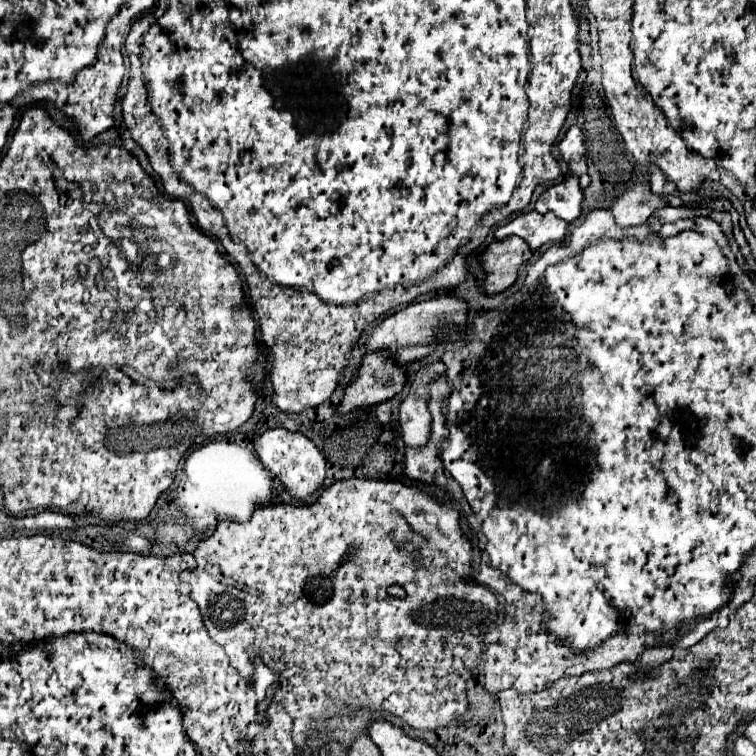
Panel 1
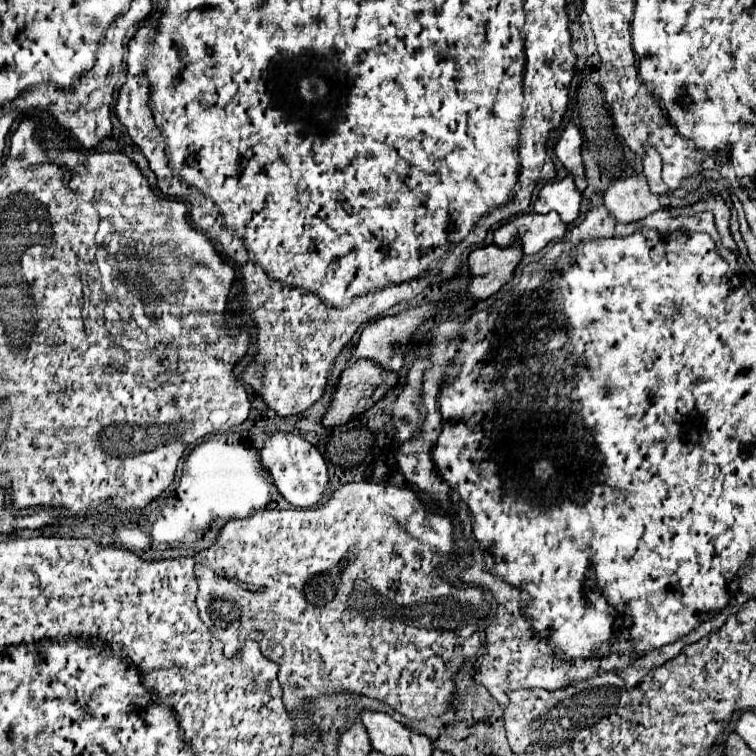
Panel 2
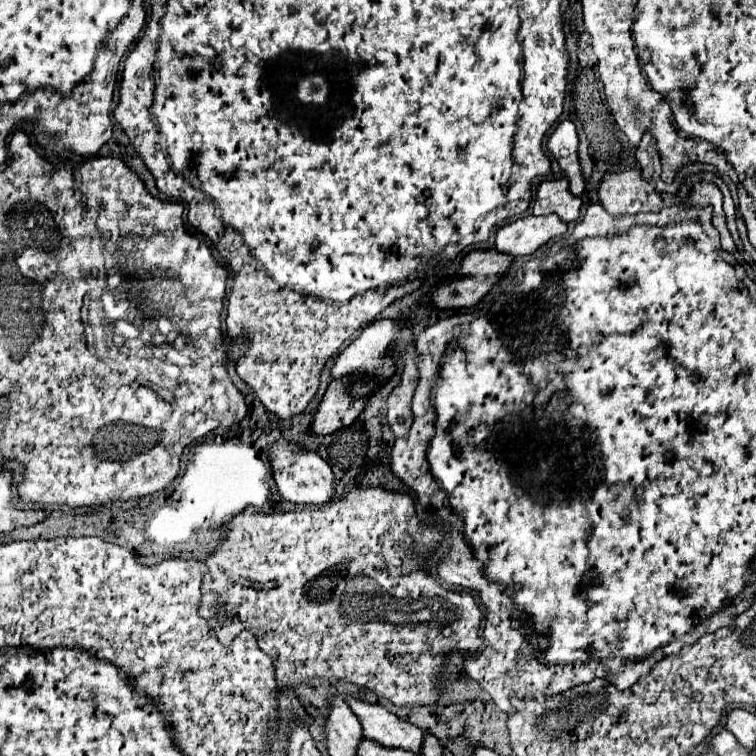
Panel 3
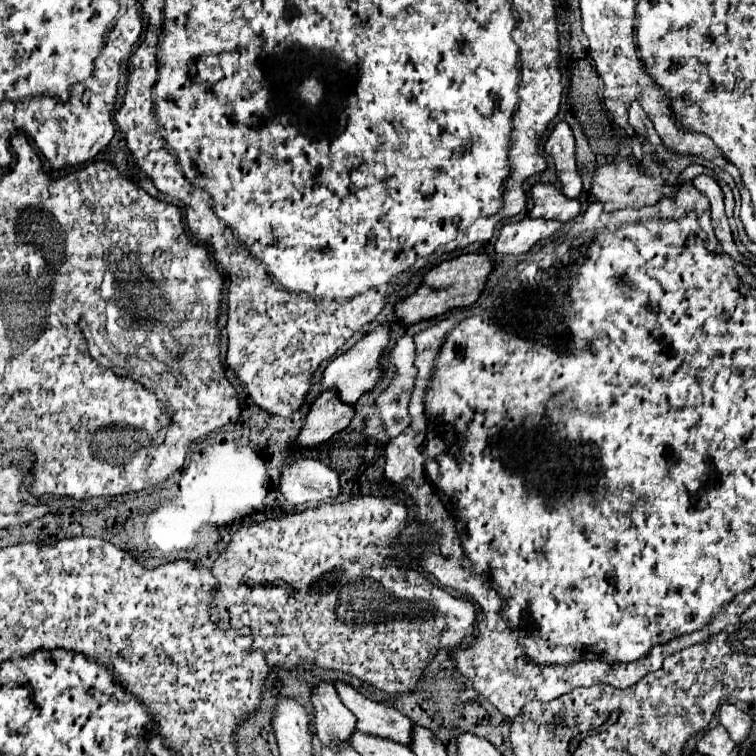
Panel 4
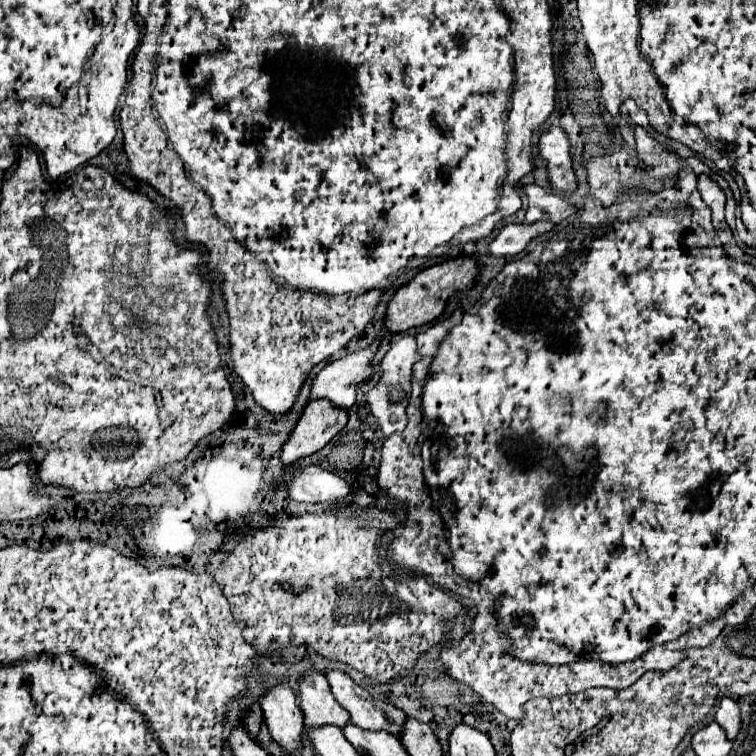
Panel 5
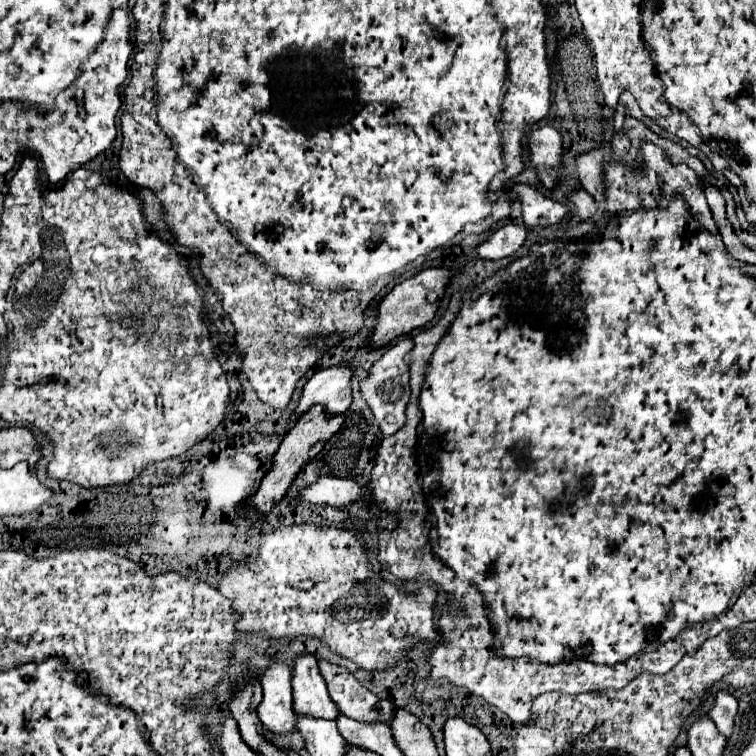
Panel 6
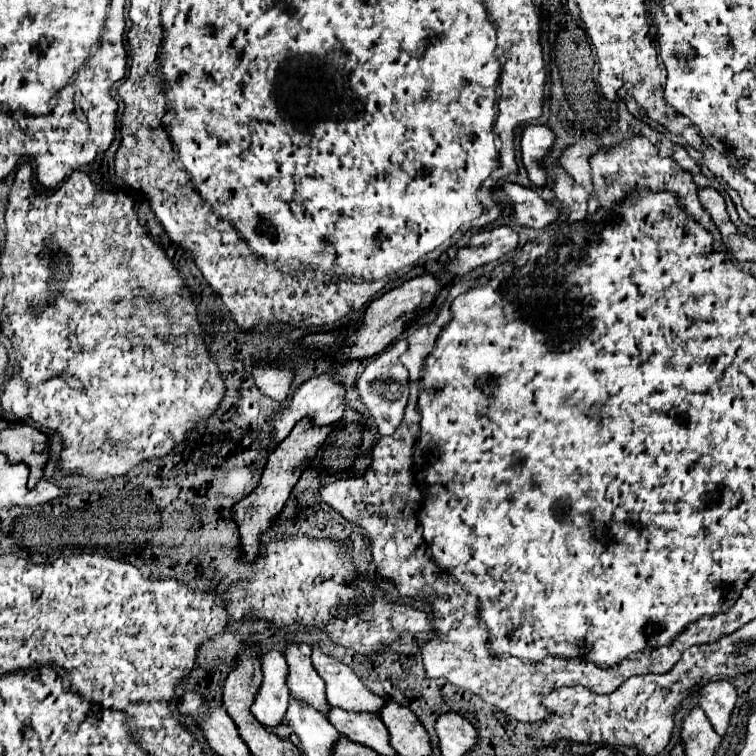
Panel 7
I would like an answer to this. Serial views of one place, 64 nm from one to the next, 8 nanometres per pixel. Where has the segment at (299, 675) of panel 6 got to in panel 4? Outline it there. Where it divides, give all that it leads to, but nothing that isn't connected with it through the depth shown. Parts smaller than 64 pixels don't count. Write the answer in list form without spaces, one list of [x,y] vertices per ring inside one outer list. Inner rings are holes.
[[[320,682],[310,692],[312,704],[312,724],[316,726],[316,736],[322,744],[346,742],[356,730],[354,714],[340,702],[336,690],[328,682]]]

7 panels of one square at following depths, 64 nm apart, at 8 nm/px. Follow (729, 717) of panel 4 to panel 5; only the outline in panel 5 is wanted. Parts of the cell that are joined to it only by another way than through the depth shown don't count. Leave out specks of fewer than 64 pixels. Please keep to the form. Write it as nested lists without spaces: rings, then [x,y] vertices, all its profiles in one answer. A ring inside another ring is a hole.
[[[720,698],[718,710],[716,710],[716,722],[724,728],[724,732],[730,740],[736,738],[736,734],[740,730],[740,708],[738,708],[736,700]]]

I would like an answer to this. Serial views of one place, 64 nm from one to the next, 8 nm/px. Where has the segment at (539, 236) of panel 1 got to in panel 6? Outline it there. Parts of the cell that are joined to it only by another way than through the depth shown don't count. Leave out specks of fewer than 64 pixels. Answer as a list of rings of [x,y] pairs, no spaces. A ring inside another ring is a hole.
[[[506,224],[498,228],[486,242],[480,244],[480,258],[482,260],[500,260],[506,256],[512,256],[518,252],[518,248],[526,240],[528,228],[516,226],[516,224]]]

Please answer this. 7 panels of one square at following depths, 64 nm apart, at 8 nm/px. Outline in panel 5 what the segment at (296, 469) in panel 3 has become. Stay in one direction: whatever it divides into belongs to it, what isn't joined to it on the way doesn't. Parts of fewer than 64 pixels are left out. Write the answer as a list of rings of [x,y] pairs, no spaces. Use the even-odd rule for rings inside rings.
[[[320,466],[302,468],[288,488],[288,494],[296,502],[310,502],[310,504],[342,502],[350,492],[352,488],[344,480],[340,480],[332,472],[322,470]]]

